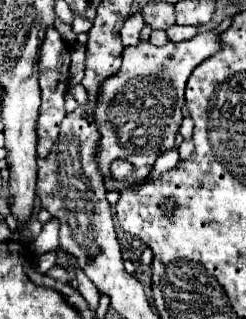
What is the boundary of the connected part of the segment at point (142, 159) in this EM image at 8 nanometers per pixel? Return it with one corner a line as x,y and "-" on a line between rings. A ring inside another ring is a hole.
204,30
192,40
168,42
162,48
152,46
150,42
140,42
138,46
128,46
122,52
122,66
116,74
106,78
100,84
94,120
100,132
96,144
94,162
104,176
106,190
124,190
142,186
156,162
158,156
168,152
174,146
174,138
182,124
182,106
186,102
184,88
198,64
214,56
224,48
218,30
-
162,72
162,76
156,76
-
116,158
126,158
134,164
136,172
126,182
114,182
108,174
110,162

